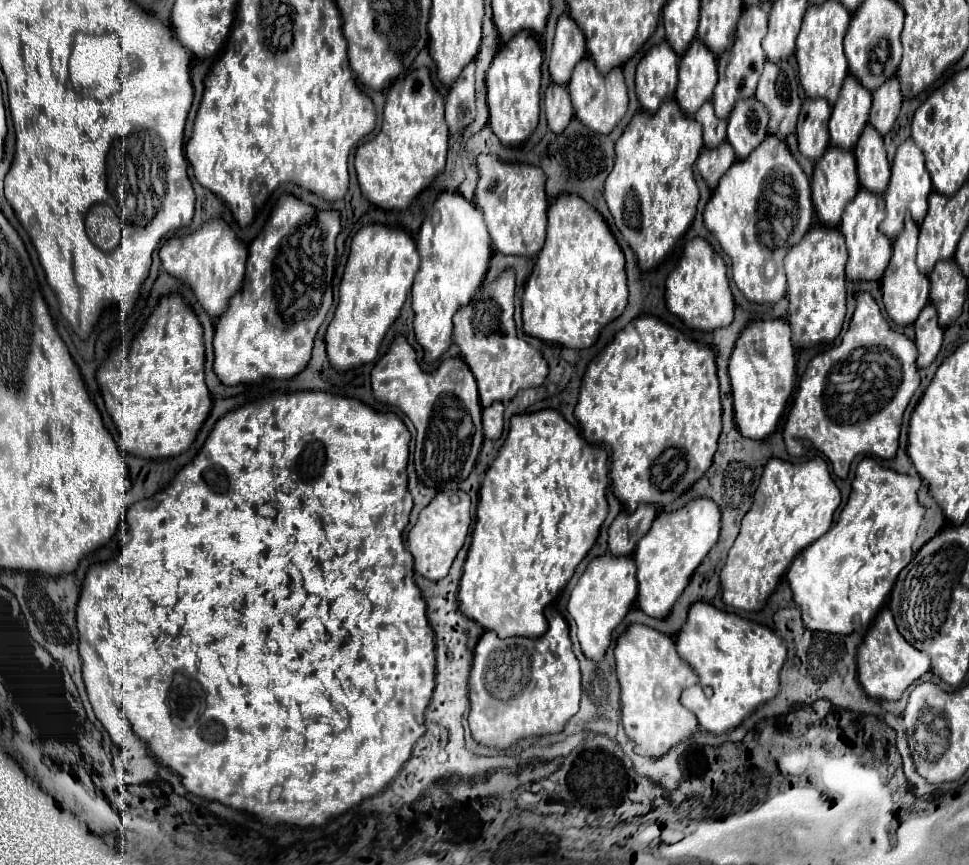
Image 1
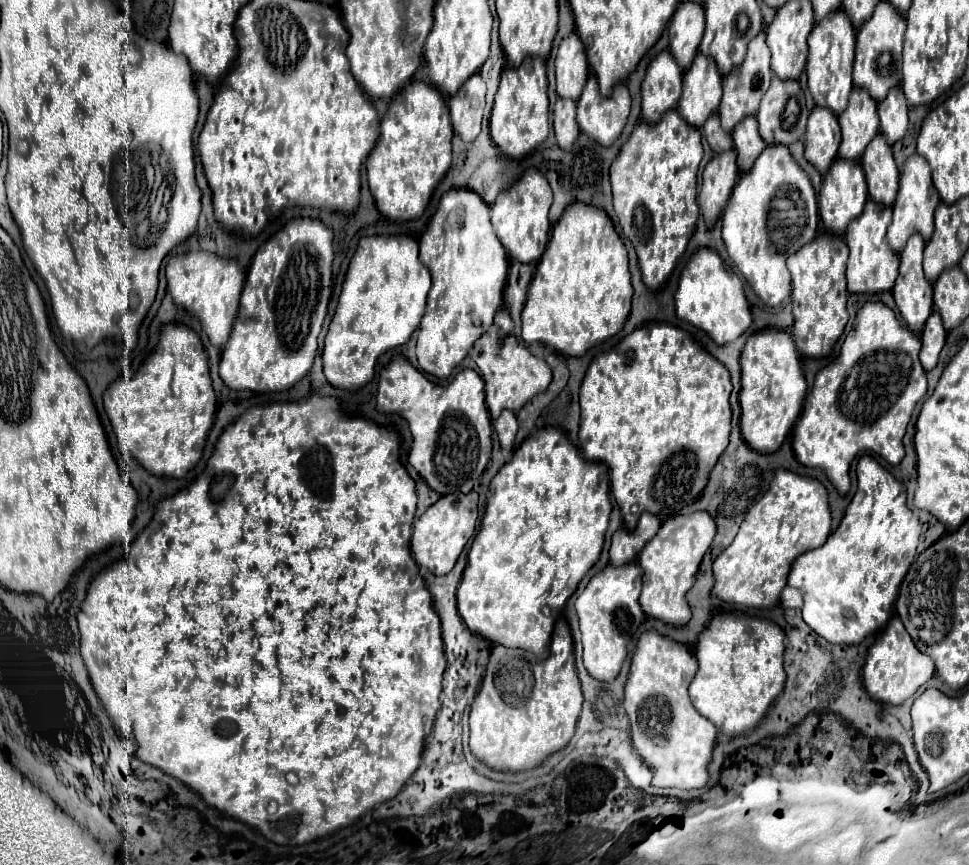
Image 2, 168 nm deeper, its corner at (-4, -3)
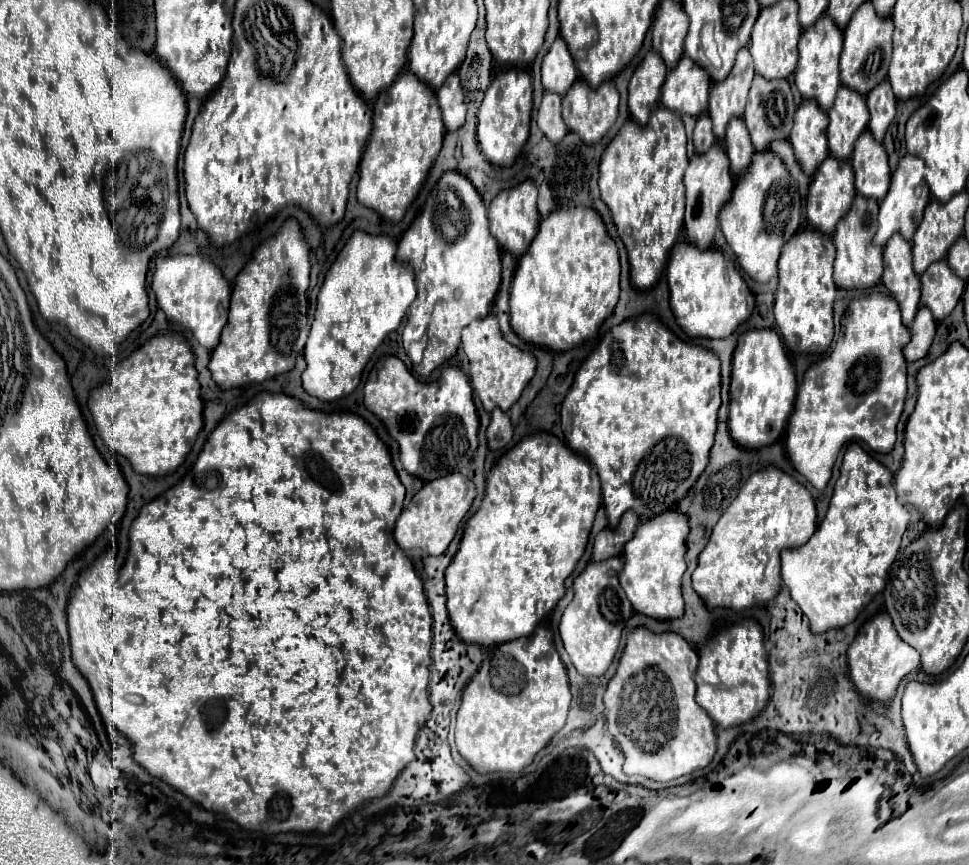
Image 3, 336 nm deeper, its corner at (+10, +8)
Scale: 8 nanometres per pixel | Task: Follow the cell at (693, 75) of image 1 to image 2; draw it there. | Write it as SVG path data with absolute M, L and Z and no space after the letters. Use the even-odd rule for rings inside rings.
M697 54L691 68L683 74L683 94L679 98L677 112L681 118L701 128L705 120L717 112L721 102L721 74L711 62L711 58L703 58Z

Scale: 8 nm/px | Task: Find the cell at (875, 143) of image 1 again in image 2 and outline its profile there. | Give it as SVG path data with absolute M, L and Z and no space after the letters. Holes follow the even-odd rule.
M881 134L875 136L867 146L861 158L861 166L867 178L869 196L879 204L891 206L899 190L899 170L893 160L891 146Z

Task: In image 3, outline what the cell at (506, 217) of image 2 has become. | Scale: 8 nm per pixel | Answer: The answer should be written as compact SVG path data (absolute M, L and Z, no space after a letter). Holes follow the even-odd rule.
M527 179L527 181L519 183L517 187L501 191L487 207L489 231L493 231L493 237L499 241L499 245L517 259L527 251L527 247L533 241L537 227L539 227L539 213L535 207L535 199L537 199L535 183L531 179Z

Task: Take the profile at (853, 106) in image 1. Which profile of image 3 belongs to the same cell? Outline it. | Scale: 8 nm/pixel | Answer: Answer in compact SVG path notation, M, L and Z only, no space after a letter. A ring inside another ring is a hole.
M841 85L835 103L827 115L829 115L829 127L827 127L829 153L837 155L837 159L849 159L857 137L867 129L869 123L865 97Z

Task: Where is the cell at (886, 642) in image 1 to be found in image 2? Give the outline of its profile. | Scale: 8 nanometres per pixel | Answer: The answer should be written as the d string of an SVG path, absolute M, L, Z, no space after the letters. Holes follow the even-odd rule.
M895 616L889 620L881 638L867 652L867 660L863 666L863 684L871 698L885 704L903 704L933 674L935 674L935 664L931 662L931 658L927 658L917 650L903 622Z

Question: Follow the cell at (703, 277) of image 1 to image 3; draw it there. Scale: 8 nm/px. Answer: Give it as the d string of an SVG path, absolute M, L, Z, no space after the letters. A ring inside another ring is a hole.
M689 241L677 243L667 265L667 283L675 319L691 337L723 339L731 335L755 307L755 299L735 269L735 263L715 247L699 249Z

